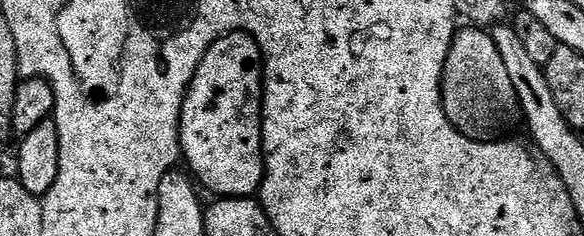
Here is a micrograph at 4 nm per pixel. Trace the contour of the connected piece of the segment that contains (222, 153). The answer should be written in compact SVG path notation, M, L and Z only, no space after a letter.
M235 31L210 44L188 86L180 110L182 159L185 164L188 162L187 170L205 192L213 191L213 196L233 199L252 197L259 192L264 179L264 138L260 120L265 99L264 55L255 39L245 31Z

